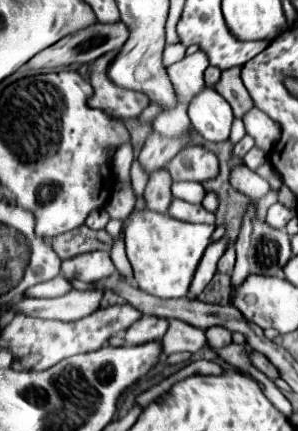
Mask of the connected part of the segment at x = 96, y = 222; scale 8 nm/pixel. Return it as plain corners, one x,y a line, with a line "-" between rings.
99,208
99,212
91,212
91,216
85,220
85,224
93,230
103,230
109,222
109,214
105,208

